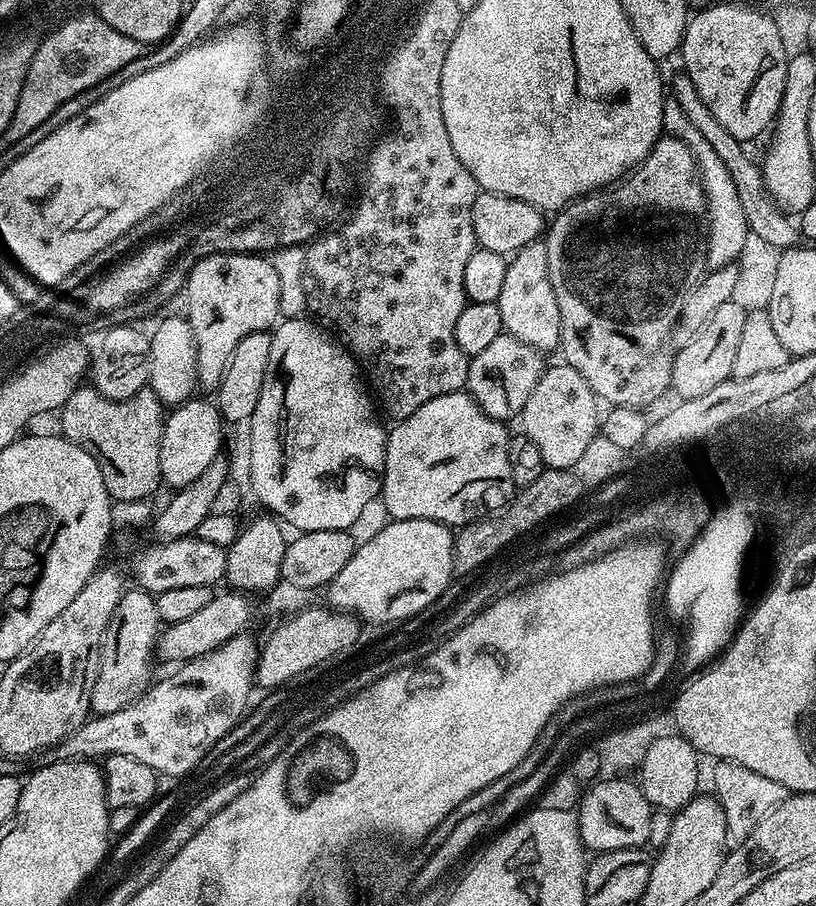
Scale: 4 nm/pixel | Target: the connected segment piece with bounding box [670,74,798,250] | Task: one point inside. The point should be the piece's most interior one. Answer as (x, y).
(764, 217)

